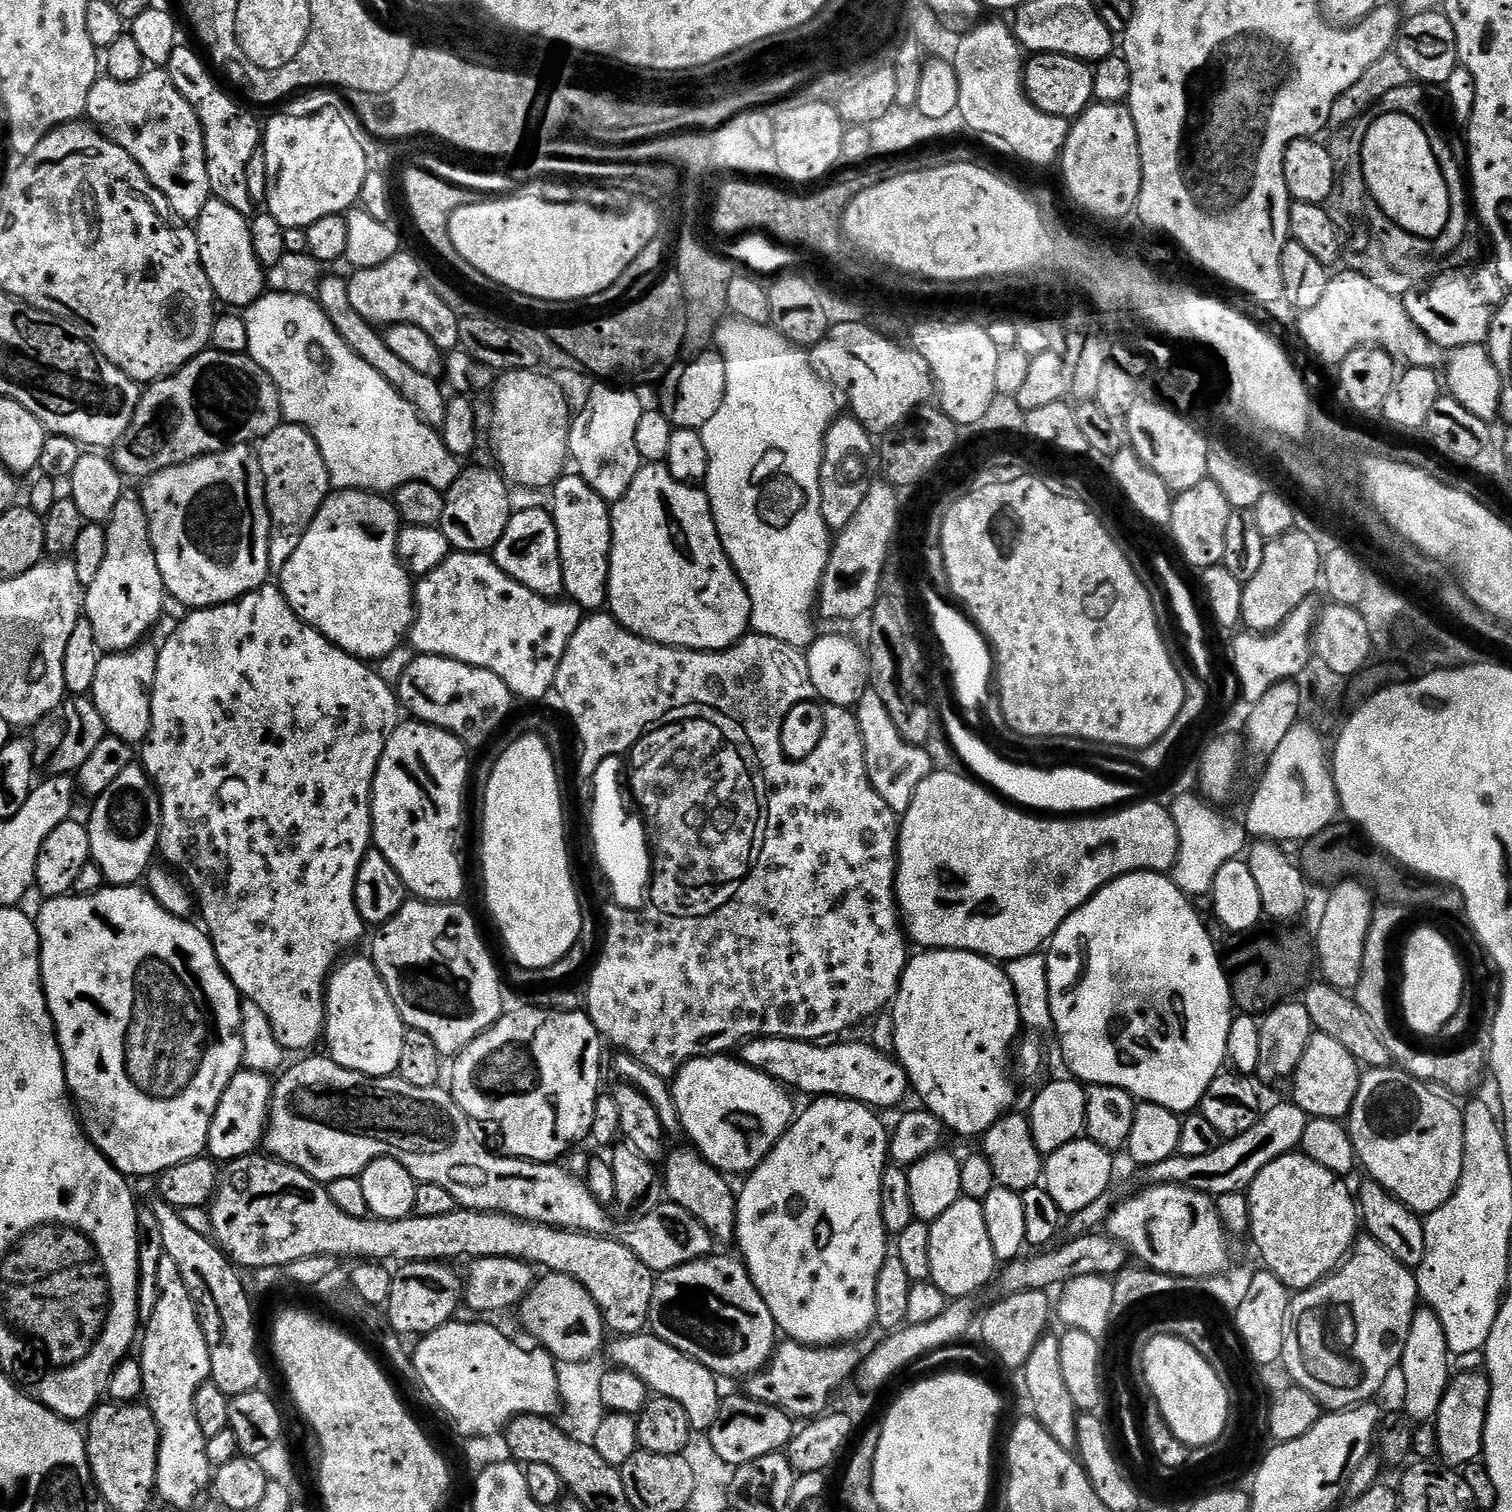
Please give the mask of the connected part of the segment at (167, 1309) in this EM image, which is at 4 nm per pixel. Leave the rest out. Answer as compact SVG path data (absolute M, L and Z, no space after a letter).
M166 1255L162 1258L162 1266L158 1270L158 1286L160 1287L158 1306L154 1306L152 1315L147 1317L146 1323L143 1325L142 1343L139 1345L141 1348L138 1353L144 1379L143 1399L158 1422L158 1434L160 1435L156 1491L159 1499L164 1499L172 1508L192 1508L196 1504L196 1499L203 1492L209 1491L214 1475L212 1463L206 1454L208 1437L202 1434L202 1426L198 1426L198 1418L194 1418L194 1394L198 1394L202 1385L209 1383L212 1375L210 1350L206 1338L202 1334L202 1326L194 1302L182 1282L182 1274L178 1274L178 1266L174 1266L174 1262L170 1262L170 1258Z

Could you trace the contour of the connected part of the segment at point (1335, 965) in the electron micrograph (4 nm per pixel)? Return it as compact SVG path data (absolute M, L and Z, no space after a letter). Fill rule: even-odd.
M1355 878L1331 885L1326 915L1322 928L1314 936L1314 956L1318 961L1323 983L1341 990L1355 989L1362 974L1362 958L1366 950L1366 938L1370 934L1374 911L1374 892L1367 883Z

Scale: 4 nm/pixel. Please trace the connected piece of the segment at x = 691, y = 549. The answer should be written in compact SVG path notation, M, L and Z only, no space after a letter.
M664 463L644 464L620 500L611 505L612 557L608 575L610 615L626 630L655 644L721 652L749 635L752 607L746 586L720 541L708 494L703 487L683 484Z

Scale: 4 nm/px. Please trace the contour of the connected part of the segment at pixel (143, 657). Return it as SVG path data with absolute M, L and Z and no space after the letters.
M141 643L131 651L110 652L101 655L98 670L94 674L94 686L90 693L107 735L117 736L133 746L143 745L148 738L152 721L152 687L156 677L157 645Z

